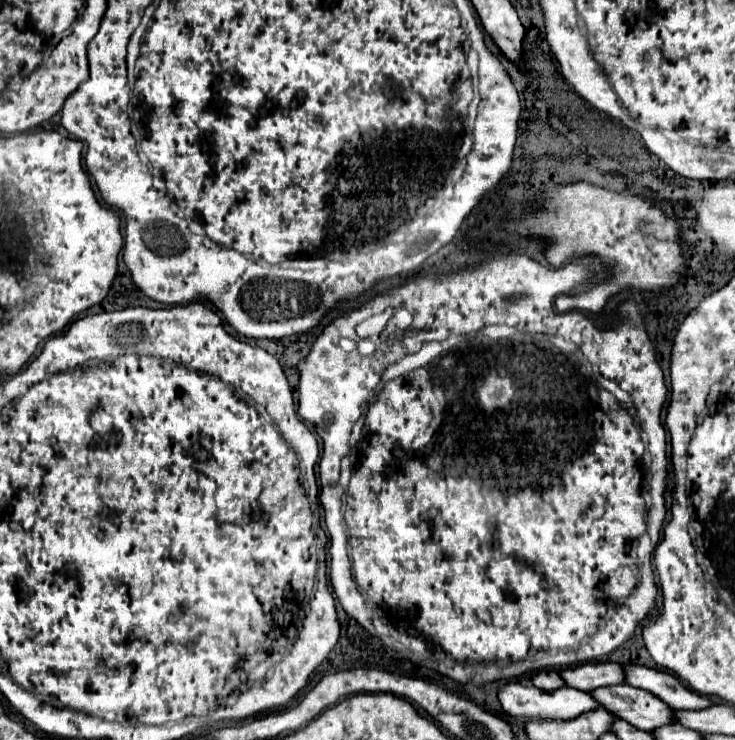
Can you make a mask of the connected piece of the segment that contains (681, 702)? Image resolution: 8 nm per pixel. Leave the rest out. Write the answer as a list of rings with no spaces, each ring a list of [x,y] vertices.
[[[626,664],[624,684],[640,690],[648,690],[650,694],[666,702],[672,710],[702,710],[704,706],[712,704],[708,698],[698,696],[696,692],[684,688],[684,684],[676,676],[648,666]]]

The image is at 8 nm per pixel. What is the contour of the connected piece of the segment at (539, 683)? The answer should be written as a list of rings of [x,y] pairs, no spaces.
[[[544,668],[536,674],[532,674],[530,680],[540,690],[556,690],[556,688],[564,686],[564,680],[558,676],[558,670],[554,670],[554,668]]]

